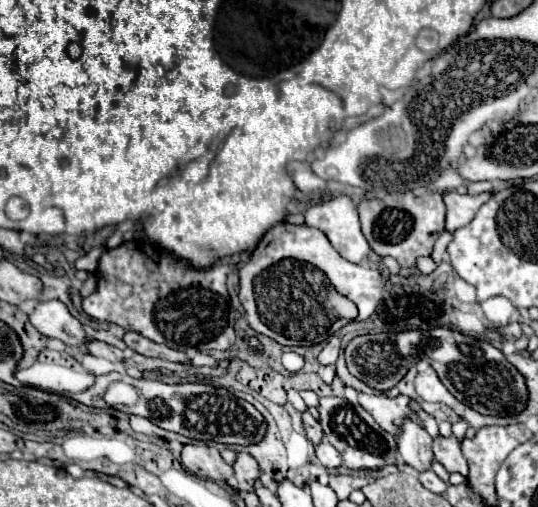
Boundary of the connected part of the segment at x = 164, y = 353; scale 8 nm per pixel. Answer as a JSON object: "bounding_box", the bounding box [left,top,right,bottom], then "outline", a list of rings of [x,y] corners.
{"bounding_box":[123,331,191,365],"outline":[[[127,331],[123,341],[137,353],[145,355],[145,357],[159,357],[159,359],[165,359],[165,361],[173,361],[173,363],[183,363],[183,365],[191,365],[191,359],[181,353],[181,351],[175,351],[175,349],[169,349],[167,345],[159,345],[159,343],[153,343],[145,337],[141,337],[139,333],[135,331]]]}

